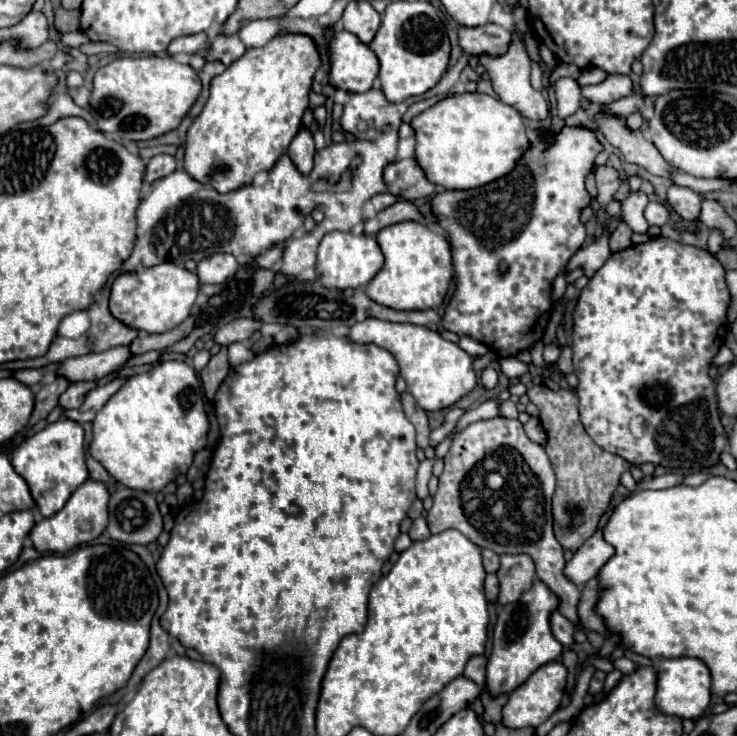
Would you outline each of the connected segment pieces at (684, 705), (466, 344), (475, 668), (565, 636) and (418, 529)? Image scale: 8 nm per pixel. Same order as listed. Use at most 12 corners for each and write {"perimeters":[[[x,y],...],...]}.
{"perimeters":[[[698,658],[656,662],[656,706],[700,718],[710,706],[710,670]],[[462,336],[458,346],[470,356],[486,354],[488,346]],[[472,656],[464,676],[484,686],[486,656]],[[558,610],[550,614],[554,638],[564,644],[574,644],[574,624]],[[422,516],[412,522],[408,536],[424,540],[430,536],[426,520]]]}

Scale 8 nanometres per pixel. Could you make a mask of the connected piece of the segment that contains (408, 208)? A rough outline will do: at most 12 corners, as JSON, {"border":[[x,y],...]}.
{"border":[[398,200],[364,222],[364,234],[404,222],[422,220],[412,202]]}

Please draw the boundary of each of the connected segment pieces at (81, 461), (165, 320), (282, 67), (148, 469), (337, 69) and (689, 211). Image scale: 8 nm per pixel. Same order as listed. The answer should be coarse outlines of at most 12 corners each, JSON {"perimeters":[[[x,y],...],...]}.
{"perimeters":[[[60,418],[14,450],[42,516],[88,480],[84,428]],[[172,262],[120,274],[110,314],[148,334],[192,314],[196,274]],[[308,34],[248,48],[188,128],[184,170],[252,184],[302,126]],[[184,360],[104,404],[88,452],[120,484],[160,492],[206,446]],[[342,30],[330,42],[330,84],[366,92],[376,54]],[[672,184],[668,204],[680,216],[678,228],[690,230],[700,212],[700,194]]]}

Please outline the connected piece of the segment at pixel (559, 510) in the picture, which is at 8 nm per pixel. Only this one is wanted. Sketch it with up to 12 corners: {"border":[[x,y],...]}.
{"border":[[538,384],[554,534],[576,552],[632,464],[592,442],[574,390]]}

